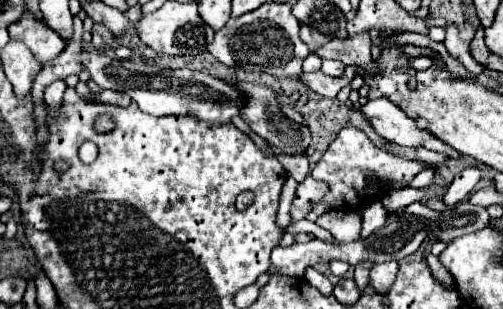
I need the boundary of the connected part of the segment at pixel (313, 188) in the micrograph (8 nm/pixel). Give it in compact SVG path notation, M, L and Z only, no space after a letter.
M310 175L298 185L296 189L296 195L294 195L294 201L292 201L292 209L290 209L290 217L294 221L298 219L304 219L308 213L310 213L310 207L314 203L318 203L318 199L322 199L322 195L326 195L328 187L326 183L322 181L316 181L312 179Z

